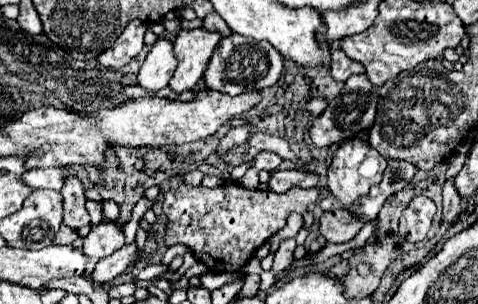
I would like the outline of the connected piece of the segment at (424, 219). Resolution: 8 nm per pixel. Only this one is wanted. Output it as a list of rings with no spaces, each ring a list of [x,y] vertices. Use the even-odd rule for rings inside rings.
[[[422,195],[412,199],[400,217],[400,235],[410,243],[422,241],[432,225],[434,213],[436,213],[436,205],[432,203],[432,199]]]

